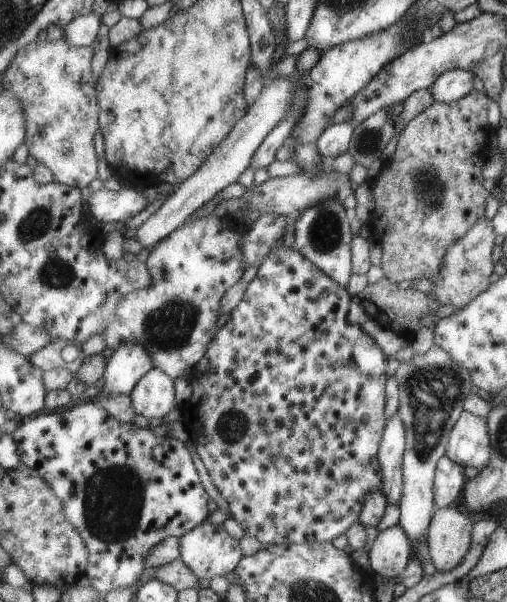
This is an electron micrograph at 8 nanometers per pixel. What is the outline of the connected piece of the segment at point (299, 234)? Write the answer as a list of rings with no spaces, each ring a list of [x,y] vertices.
[[[328,198],[302,210],[295,222],[295,248],[342,286],[348,285],[353,274],[352,242],[356,236],[350,230],[351,214],[342,206],[342,198]]]

